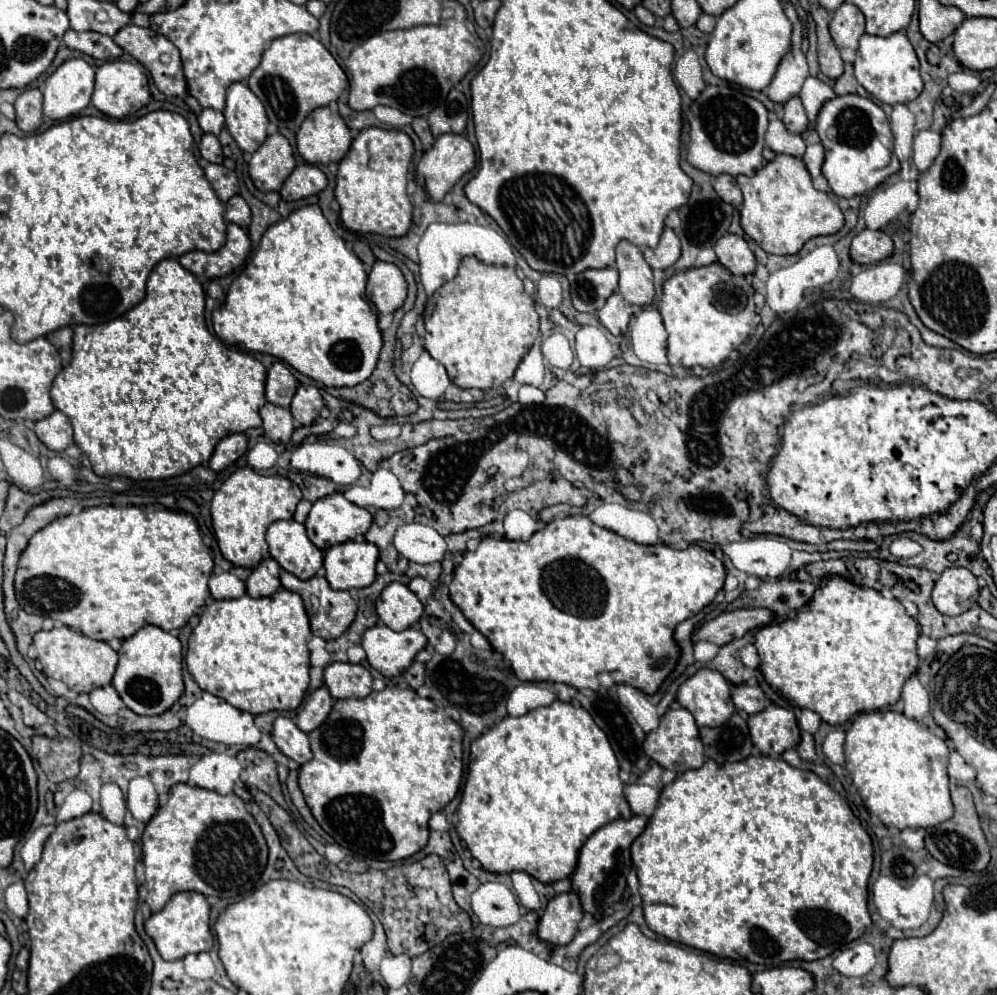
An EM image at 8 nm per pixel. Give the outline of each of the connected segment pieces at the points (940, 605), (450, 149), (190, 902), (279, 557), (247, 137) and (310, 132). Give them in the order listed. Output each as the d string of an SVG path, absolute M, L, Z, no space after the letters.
M946 568L934 586L934 606L946 616L958 616L978 600L978 580L968 568Z
M442 134L434 146L424 152L416 172L424 178L424 186L434 202L440 202L446 192L476 166L476 152L464 134Z
M178 892L170 898L170 902L156 914L152 914L146 924L146 934L154 940L160 956L164 960L178 960L186 954L208 952L214 944L210 932L210 904L204 894L198 892Z
M296 520L274 522L266 532L266 542L270 556L300 580L312 578L322 568L322 550L308 540L304 524Z
M236 82L228 88L224 118L226 128L240 150L252 154L260 148L266 138L268 116L260 98L256 98L244 82Z
M316 108L296 134L300 156L310 164L340 162L350 150L352 134L338 112L332 108Z

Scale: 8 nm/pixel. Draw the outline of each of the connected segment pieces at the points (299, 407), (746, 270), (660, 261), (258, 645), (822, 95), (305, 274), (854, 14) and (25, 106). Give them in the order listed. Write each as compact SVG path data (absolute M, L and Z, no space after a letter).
M312 384L298 386L298 390L292 398L292 404L290 404L290 412L298 424L302 424L302 426L312 424L320 416L322 408L324 408L324 402L322 402L320 390L316 386L312 386Z
M726 234L722 236L716 246L716 256L718 256L718 262L728 268L732 274L736 276L746 276L746 274L752 274L754 268L756 268L756 258L754 258L754 252L748 248L746 240L736 236L736 234Z
M664 228L664 234L656 248L646 248L644 258L650 264L650 268L666 270L680 258L680 240L676 238L672 228Z
M278 590L266 598L242 596L236 600L212 600L200 616L200 624L192 630L186 652L186 666L196 684L238 710L250 714L264 714L270 710L294 710L300 706L308 688L310 652L308 642L312 638L308 614L298 594Z
M808 78L806 82L804 82L804 86L802 86L802 92L800 92L800 100L802 100L802 104L808 108L808 118L810 118L810 130L808 132L804 132L802 134L802 138L806 138L814 128L812 128L812 124L816 122L816 110L814 110L814 116L810 114L810 108L820 108L820 106L824 106L824 102L828 102L828 100L832 100L836 94L834 94L834 90L826 84L826 82L822 82L822 80L818 80L818 78Z
M304 206L288 218L272 224L260 246L250 256L246 268L232 282L226 300L212 312L215 335L228 346L246 352L262 352L284 360L300 374L324 386L356 386L370 378L382 348L378 314L366 300L366 270L360 258L346 248L332 230L320 206Z
M844 2L830 22L830 34L838 48L858 48L858 40L864 34L864 14L850 2Z
M38 88L24 90L16 102L16 124L22 132L36 132L42 124L42 92Z

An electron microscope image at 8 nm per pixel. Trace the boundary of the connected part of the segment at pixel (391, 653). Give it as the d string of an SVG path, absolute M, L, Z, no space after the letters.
M376 624L362 634L362 648L368 654L370 666L386 678L408 670L426 642L426 636L414 628L394 632L386 624Z

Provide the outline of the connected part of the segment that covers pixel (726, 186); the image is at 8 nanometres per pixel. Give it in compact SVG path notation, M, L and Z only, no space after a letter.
M730 174L716 176L714 178L714 190L728 204L732 204L732 206L742 204L742 192L740 192L740 186L738 186L738 182L736 182L734 176L730 176Z

